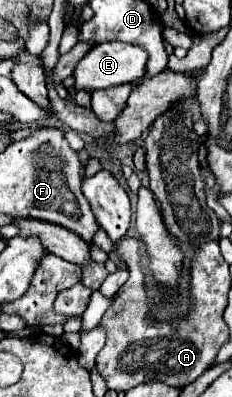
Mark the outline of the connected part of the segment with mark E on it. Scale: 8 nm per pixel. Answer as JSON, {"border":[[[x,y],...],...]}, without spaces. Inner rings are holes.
{"border":[[[104,42],[104,44],[96,44],[76,66],[74,70],[74,80],[76,80],[76,88],[80,90],[106,90],[106,88],[114,88],[114,86],[122,86],[122,84],[134,84],[144,76],[146,70],[146,62],[148,62],[148,52],[142,50],[140,46],[134,44],[126,44],[126,42]]]}

